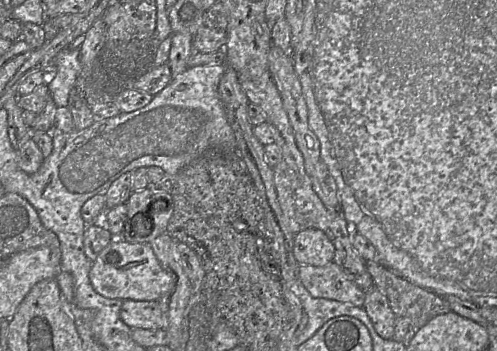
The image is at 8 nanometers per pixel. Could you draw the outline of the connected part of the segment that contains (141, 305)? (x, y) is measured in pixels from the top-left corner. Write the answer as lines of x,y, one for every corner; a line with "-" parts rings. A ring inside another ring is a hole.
123,300
120,317
132,329
165,329
167,316
157,300

